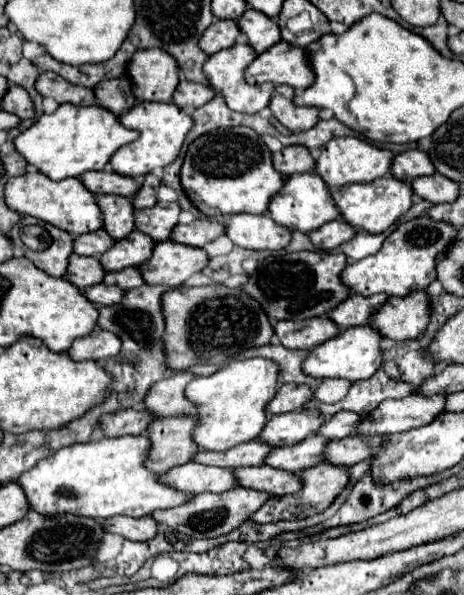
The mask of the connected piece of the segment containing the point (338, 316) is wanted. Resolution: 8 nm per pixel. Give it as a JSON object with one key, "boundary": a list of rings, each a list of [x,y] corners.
{"boundary":[[[351,294],[347,300],[343,300],[333,312],[329,312],[329,320],[333,320],[341,330],[351,328],[351,326],[361,326],[367,324],[369,316],[387,300],[385,294],[375,294],[375,296],[357,296]]]}

